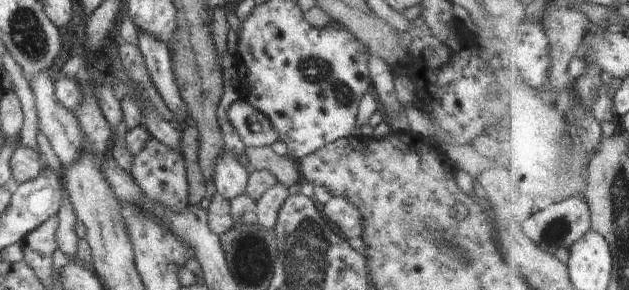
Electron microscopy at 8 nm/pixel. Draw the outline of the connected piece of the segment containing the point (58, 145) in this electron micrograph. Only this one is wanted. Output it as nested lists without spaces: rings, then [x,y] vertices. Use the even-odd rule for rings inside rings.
[[[38,72],[29,82],[37,106],[38,129],[48,138],[53,152],[65,167],[77,162],[80,158],[80,150],[84,145],[84,136],[81,134],[80,126],[74,114],[56,101],[55,86],[56,84],[53,83],[47,72]]]

